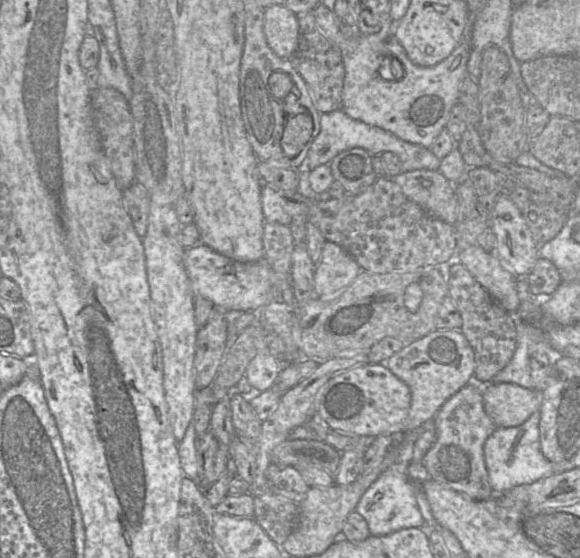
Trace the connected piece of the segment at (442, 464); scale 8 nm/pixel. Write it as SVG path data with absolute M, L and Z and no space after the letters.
M473 382L450 397L433 418L436 440L421 461L430 479L472 500L494 497L484 460L484 443L496 430L483 405L483 391Z

